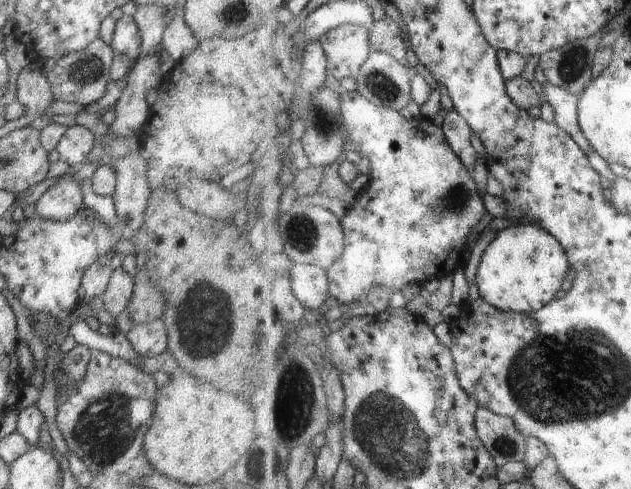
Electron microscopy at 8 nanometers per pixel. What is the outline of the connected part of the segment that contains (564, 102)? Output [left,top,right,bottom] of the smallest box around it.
[542,82,609,168]

